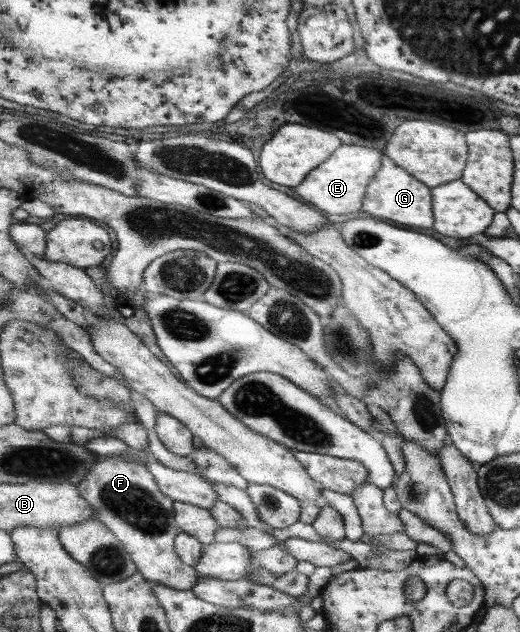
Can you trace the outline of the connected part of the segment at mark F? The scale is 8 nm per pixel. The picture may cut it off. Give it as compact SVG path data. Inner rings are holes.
M104 456L92 465L78 488L94 507L95 518L125 545L145 579L175 590L193 591L201 575L176 553L176 538L182 533L176 520L177 501L161 491L145 464L123 456Z

